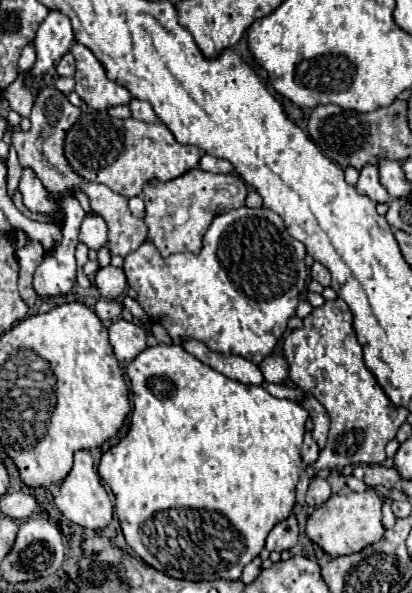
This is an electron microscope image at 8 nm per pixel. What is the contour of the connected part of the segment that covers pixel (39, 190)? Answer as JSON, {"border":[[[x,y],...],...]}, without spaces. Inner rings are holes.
{"border":[[[31,168],[23,170],[19,190],[23,194],[23,204],[28,210],[46,215],[55,222],[58,221],[55,212],[57,204],[49,196],[49,192],[45,192],[45,186],[41,184],[41,180],[37,180],[37,176]]]}

